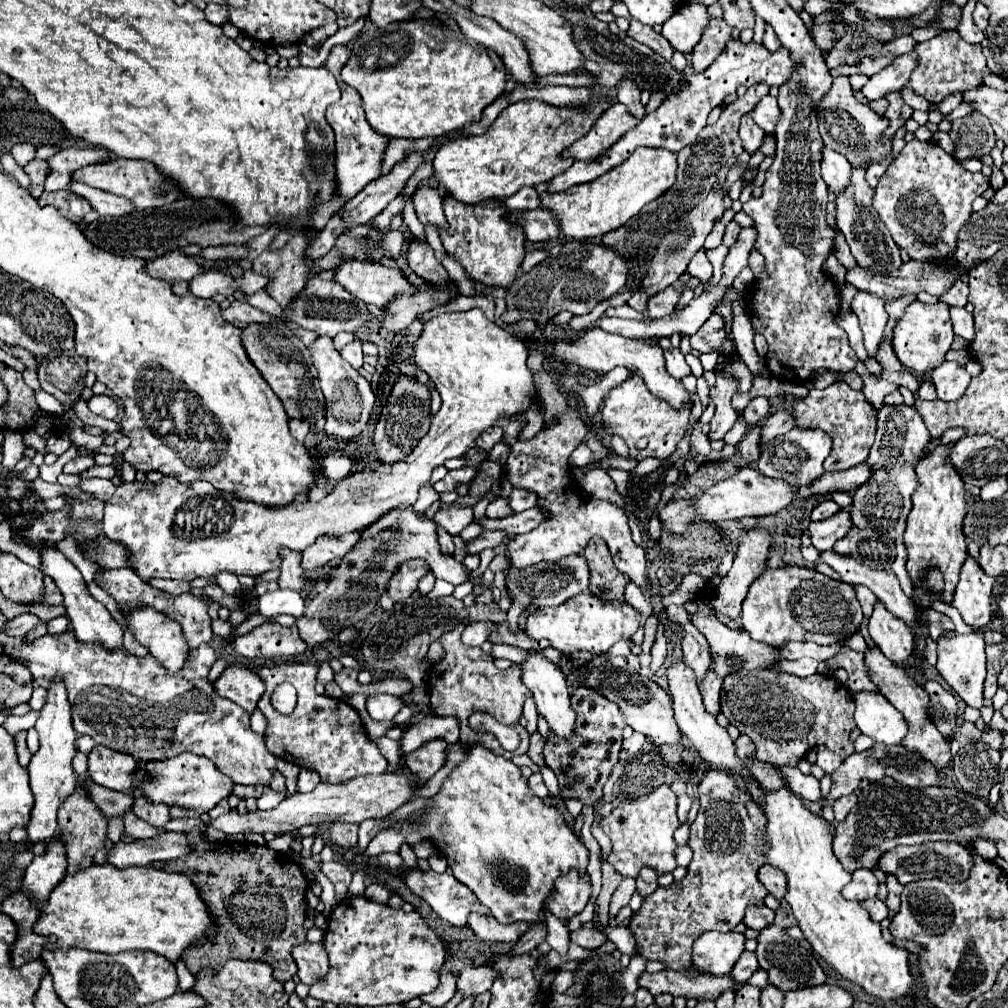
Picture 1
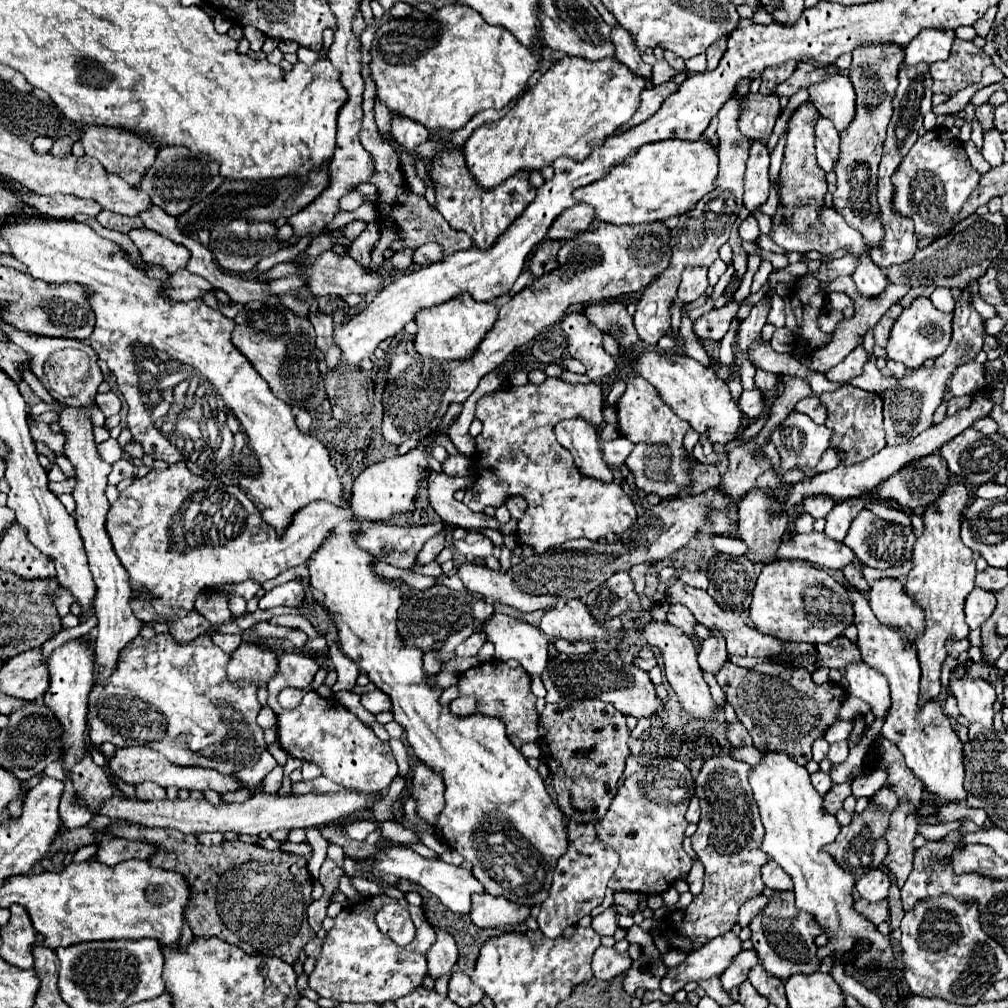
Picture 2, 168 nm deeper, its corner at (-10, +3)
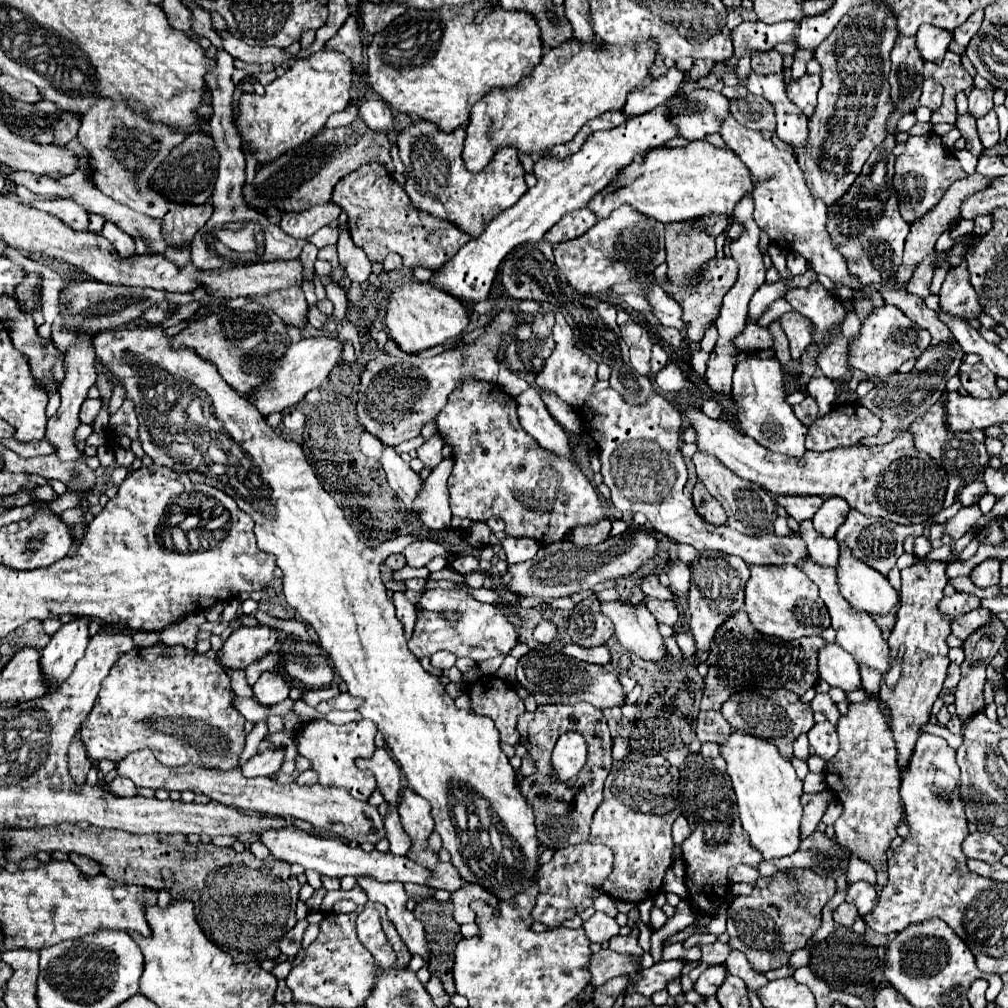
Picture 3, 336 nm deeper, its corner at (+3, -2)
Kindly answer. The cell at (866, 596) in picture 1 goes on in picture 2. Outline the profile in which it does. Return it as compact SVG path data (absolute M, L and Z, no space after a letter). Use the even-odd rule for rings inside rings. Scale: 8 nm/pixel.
M851 562L849 566L845 566L843 570L843 576L847 578L847 582L849 584L855 584L855 588L865 588L867 586L867 582L865 582L865 578L863 578L863 566L861 566L861 562Z

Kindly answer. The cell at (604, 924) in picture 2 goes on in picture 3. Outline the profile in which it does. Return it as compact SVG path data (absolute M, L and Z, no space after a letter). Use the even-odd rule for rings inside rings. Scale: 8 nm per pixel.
M594 913L588 921L584 921L584 931L586 931L586 937L592 941L592 943L604 943L604 941L610 941L614 935L618 935L620 927L616 923L616 919L608 917L606 913Z

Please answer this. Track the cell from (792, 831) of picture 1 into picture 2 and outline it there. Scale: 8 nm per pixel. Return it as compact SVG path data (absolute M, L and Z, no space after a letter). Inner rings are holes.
M765 748L761 756L763 758L759 760L759 764L751 768L749 778L753 798L759 806L761 822L765 826L765 838L761 848L791 876L795 884L795 902L799 910L805 910L817 918L819 926L829 936L827 946L837 954L849 952L861 938L869 940L871 950L859 954L855 962L859 968L865 968L867 962L872 961L878 961L881 965L890 961L895 964L889 936L883 936L871 922L867 922L861 914L853 910L851 890L855 886L855 876L837 866L837 862L821 850L825 844L837 838L841 826L835 816L823 814L823 798L811 786L807 768L793 762L793 758L783 750Z

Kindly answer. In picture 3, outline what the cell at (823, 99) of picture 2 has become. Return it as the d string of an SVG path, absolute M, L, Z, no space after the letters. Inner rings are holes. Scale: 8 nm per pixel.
M804 75L798 81L788 83L788 97L794 105L798 105L806 117L814 115L816 109L816 95L820 91L820 75Z

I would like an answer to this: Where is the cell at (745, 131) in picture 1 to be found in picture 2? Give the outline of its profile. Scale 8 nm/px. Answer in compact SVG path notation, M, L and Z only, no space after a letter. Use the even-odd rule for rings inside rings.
M753 142L749 150L749 160L747 160L747 172L745 172L745 196L743 204L745 208L753 214L759 210L767 198L769 198L769 152L765 144Z

